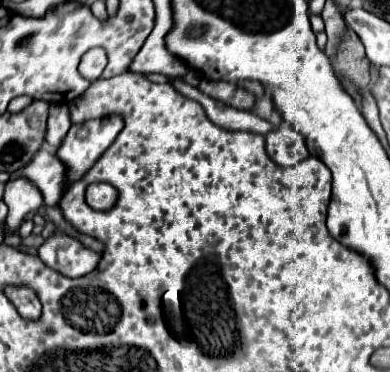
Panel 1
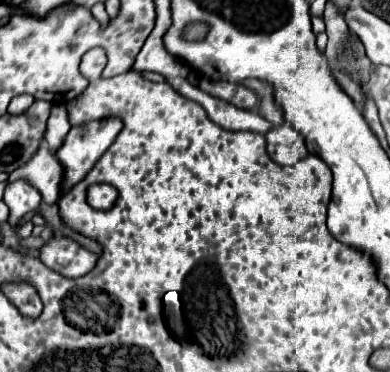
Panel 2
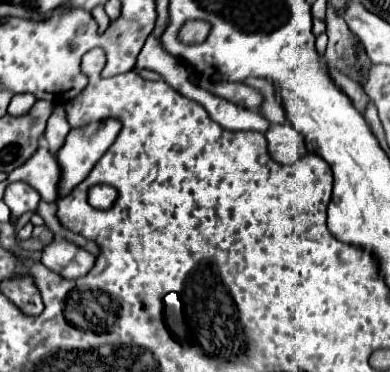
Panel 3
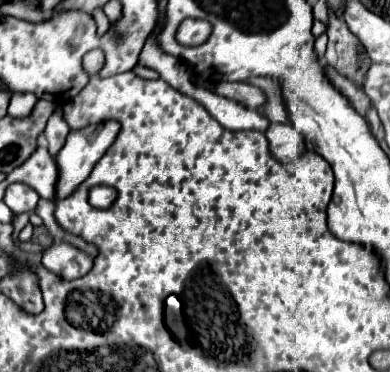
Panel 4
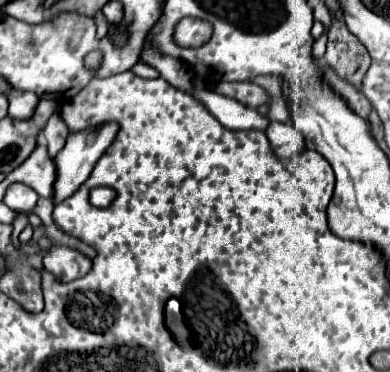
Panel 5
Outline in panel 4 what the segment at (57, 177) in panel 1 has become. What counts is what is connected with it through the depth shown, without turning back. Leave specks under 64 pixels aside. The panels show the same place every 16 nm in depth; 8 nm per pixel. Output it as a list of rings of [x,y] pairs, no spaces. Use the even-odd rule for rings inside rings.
[[[40,136],[38,140],[38,148],[36,152],[16,170],[12,170],[6,176],[6,182],[24,182],[28,186],[32,186],[42,198],[52,200],[52,184],[56,182],[56,162],[54,158],[48,154],[46,148],[46,140]]]

